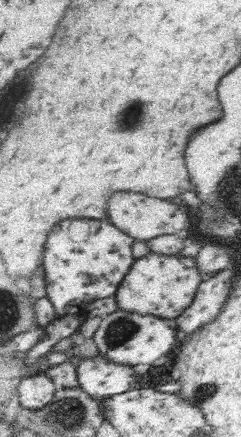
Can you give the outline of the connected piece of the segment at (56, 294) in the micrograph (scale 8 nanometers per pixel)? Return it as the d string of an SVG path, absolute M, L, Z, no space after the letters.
M67 220L55 226L46 242L44 252L44 275L46 278L46 297L53 302L58 316L69 312L68 306L86 307L101 298L117 294L127 273L131 270L135 258L131 251L132 236L125 234L110 221L103 220Z

